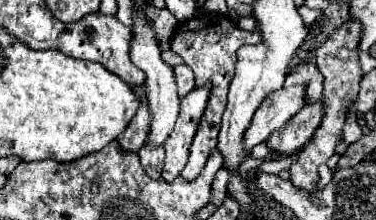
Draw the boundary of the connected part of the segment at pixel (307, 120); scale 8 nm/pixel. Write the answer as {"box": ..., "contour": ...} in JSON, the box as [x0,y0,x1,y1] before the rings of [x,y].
{"box":[267,101,323,155],"contour":[[[323,101],[307,103],[299,113],[293,115],[291,123],[287,123],[283,131],[275,131],[275,135],[267,139],[269,151],[281,151],[289,155],[301,149],[305,143],[309,143],[309,139],[317,131],[321,119],[323,119]]]}

